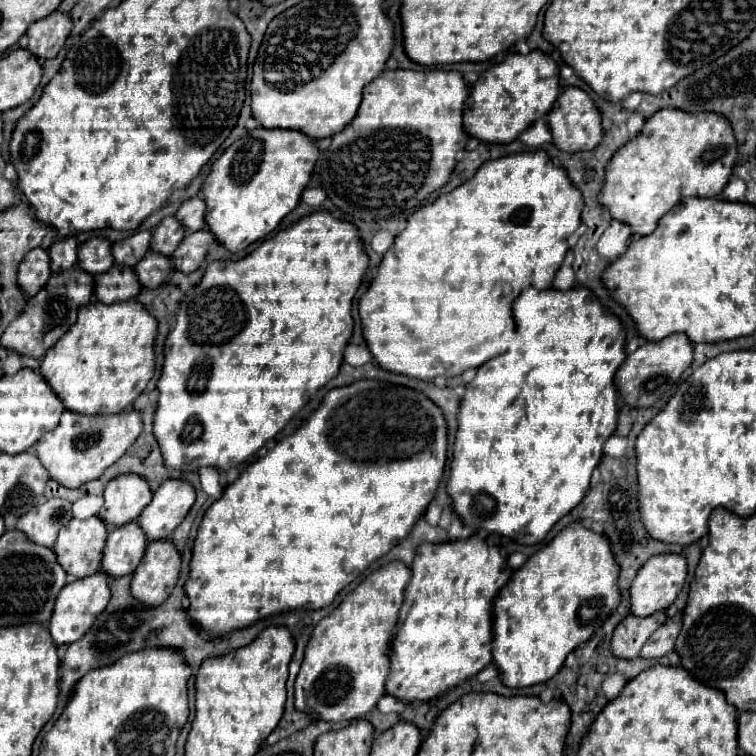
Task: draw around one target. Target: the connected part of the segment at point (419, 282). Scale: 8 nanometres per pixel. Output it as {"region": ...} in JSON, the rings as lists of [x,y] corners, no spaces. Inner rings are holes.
{"region":[[[536,150],[536,152],[520,152],[520,154],[502,156],[498,160],[488,160],[462,186],[458,186],[456,190],[452,190],[448,194],[442,194],[436,202],[416,210],[408,218],[406,228],[396,236],[394,246],[384,254],[376,278],[372,280],[370,288],[362,294],[362,298],[358,302],[360,304],[360,318],[364,324],[364,338],[366,338],[370,352],[374,354],[376,362],[380,364],[380,368],[390,370],[390,372],[398,372],[398,374],[404,374],[410,378],[432,382],[438,376],[450,378],[450,376],[458,376],[458,374],[466,372],[468,368],[478,368],[480,364],[488,362],[490,358],[506,352],[514,334],[516,334],[516,324],[514,324],[514,316],[512,316],[514,300],[528,286],[534,286],[538,290],[552,286],[554,276],[556,276],[558,268],[562,266],[564,256],[570,248],[568,236],[580,226],[582,208],[584,208],[582,192],[570,182],[566,170],[562,166],[554,166],[554,162],[546,154],[546,150]]]}

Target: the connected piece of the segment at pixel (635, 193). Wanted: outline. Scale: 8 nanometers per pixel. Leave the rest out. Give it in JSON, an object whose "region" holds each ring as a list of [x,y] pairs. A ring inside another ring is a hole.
{"region":[[[662,108],[652,118],[648,118],[644,130],[630,140],[606,168],[606,186],[602,188],[600,200],[608,208],[610,216],[632,226],[636,236],[646,236],[658,228],[658,220],[672,210],[682,198],[716,198],[726,188],[734,162],[738,158],[738,142],[728,118],[716,112],[686,112],[680,108]]]}

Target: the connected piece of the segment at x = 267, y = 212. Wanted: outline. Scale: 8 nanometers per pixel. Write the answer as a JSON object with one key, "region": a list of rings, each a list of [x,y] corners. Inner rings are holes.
{"region":[[[260,126],[238,138],[214,162],[202,188],[208,204],[206,224],[216,240],[230,252],[240,252],[268,236],[298,206],[318,156],[316,140],[302,130],[268,130]]]}

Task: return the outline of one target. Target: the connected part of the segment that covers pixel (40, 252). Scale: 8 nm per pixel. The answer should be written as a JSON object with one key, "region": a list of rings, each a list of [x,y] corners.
{"region":[[[44,248],[30,250],[18,268],[18,284],[28,296],[38,294],[38,290],[46,286],[50,276],[50,256]]]}

